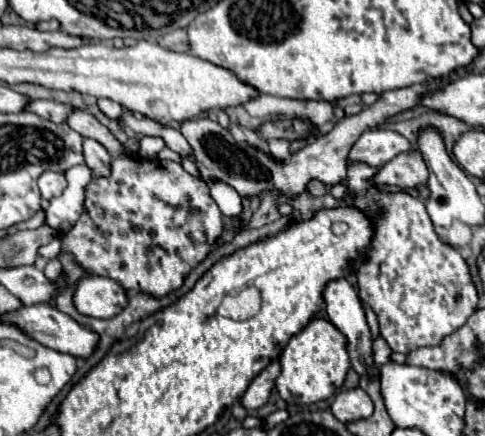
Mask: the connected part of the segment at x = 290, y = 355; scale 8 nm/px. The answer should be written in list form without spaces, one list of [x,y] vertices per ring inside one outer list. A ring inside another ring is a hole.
[[[312,318],[298,334],[290,338],[286,348],[280,354],[282,372],[276,380],[278,394],[288,404],[314,404],[334,396],[350,370],[348,360],[348,340],[346,336],[324,318]]]

